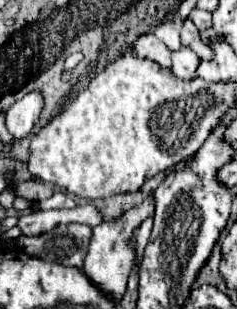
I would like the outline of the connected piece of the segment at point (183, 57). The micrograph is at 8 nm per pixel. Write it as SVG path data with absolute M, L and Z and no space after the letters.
M181 47L181 49L175 51L171 57L173 57L173 67L171 67L171 71L173 71L179 79L191 81L191 79L197 77L195 71L197 71L197 67L199 67L199 57L197 57L191 49Z

